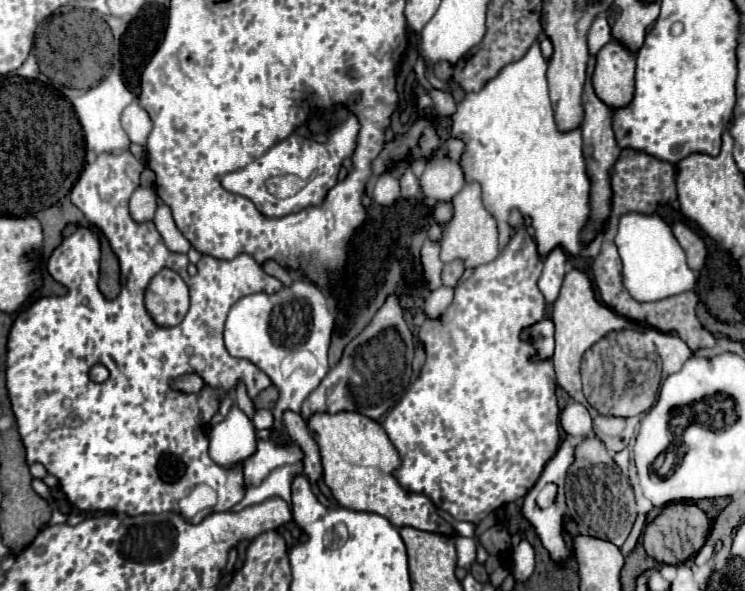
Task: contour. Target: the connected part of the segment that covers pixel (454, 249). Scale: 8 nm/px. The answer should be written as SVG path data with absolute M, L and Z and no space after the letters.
M477 182L465 184L463 190L453 198L453 218L443 230L441 250L443 250L441 252L443 262L461 260L465 268L475 268L475 266L487 264L499 256L497 224L495 224L495 218L483 206L481 188Z

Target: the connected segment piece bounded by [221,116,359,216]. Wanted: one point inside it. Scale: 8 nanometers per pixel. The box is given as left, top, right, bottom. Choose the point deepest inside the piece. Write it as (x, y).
(289, 163)

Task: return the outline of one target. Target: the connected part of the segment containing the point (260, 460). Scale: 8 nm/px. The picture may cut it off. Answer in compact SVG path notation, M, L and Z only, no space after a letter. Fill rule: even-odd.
M273 434L271 440L259 440L257 450L247 462L243 464L243 474L245 474L245 484L259 484L271 470L285 466L285 464L295 464L303 458L303 452L289 442L289 446L281 446L281 440L289 440L287 434Z

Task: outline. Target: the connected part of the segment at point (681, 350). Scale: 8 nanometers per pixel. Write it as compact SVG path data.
M657 334L657 350L663 360L663 376L675 374L681 370L681 366L687 362L687 358L693 356L689 346L675 334Z

